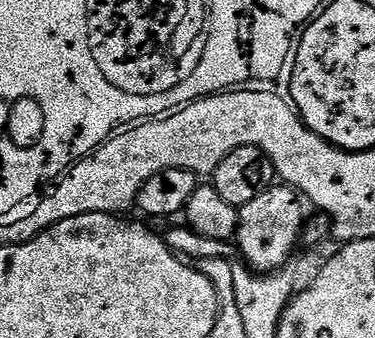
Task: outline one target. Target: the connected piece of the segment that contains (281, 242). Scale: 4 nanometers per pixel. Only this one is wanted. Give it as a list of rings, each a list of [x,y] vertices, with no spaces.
[[[274,186],[263,190],[259,198],[251,198],[251,202],[240,205],[237,213],[235,248],[240,259],[253,272],[274,273],[284,267],[294,255],[293,247],[296,246],[297,240],[299,244],[303,236],[300,203],[302,204],[302,201],[294,189],[288,186]]]

